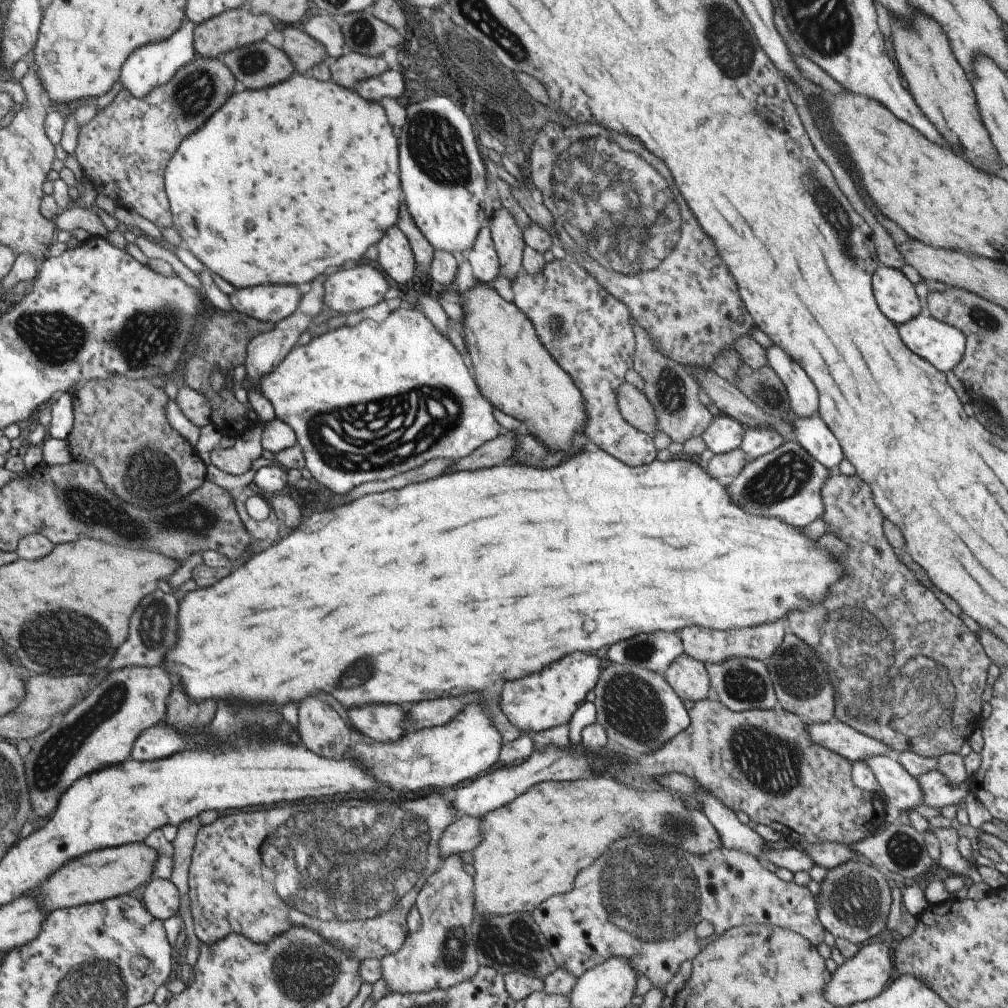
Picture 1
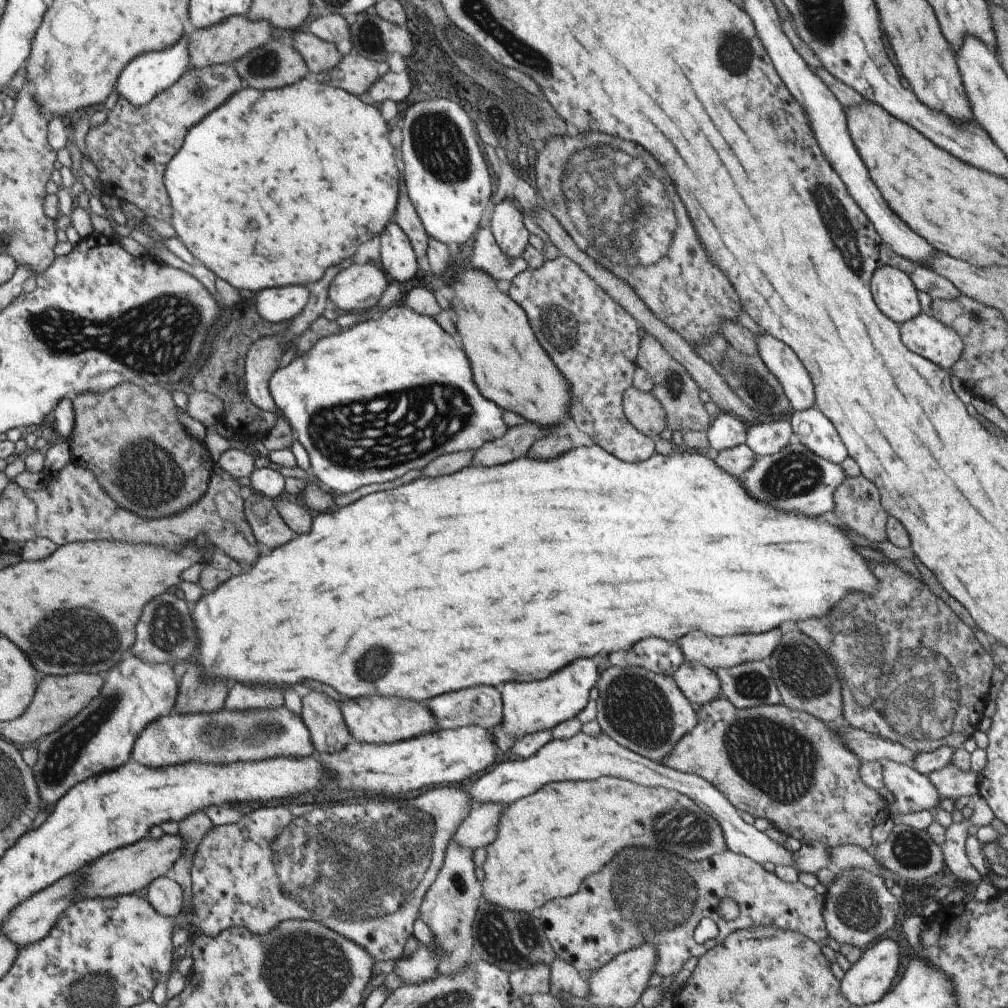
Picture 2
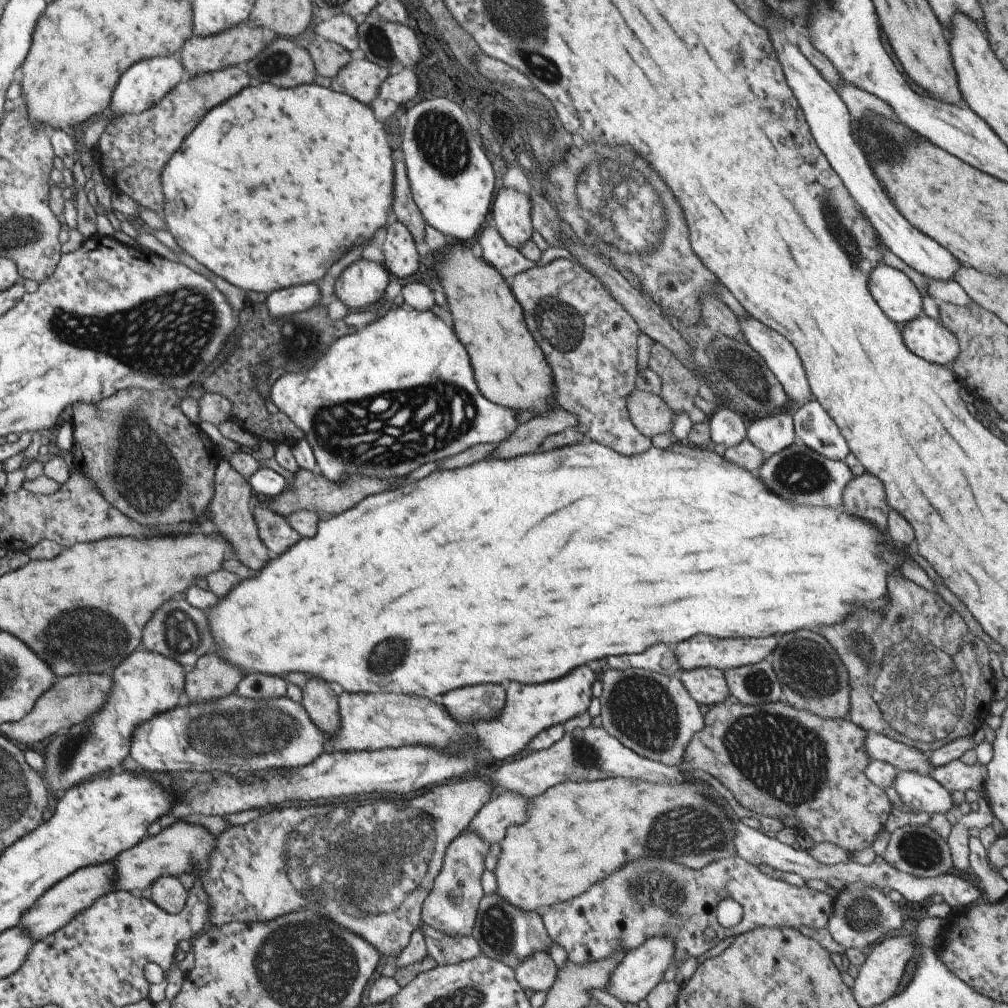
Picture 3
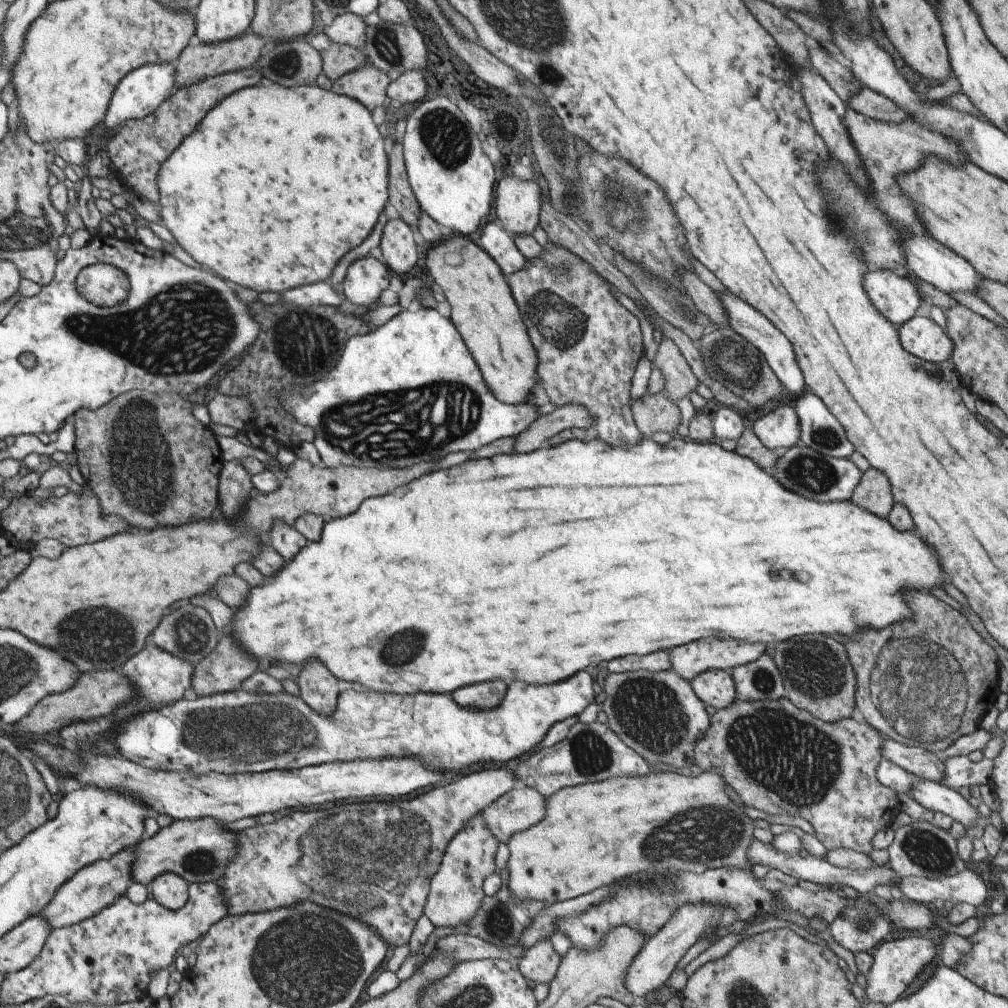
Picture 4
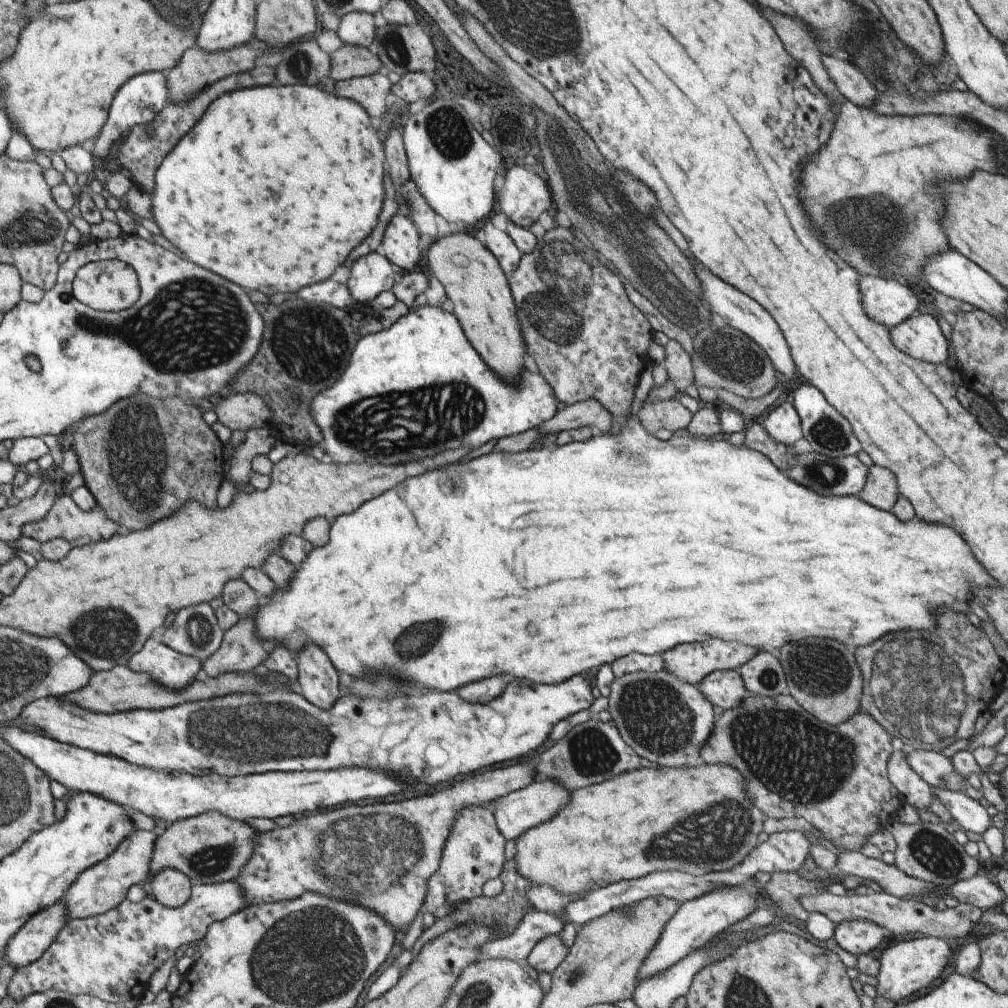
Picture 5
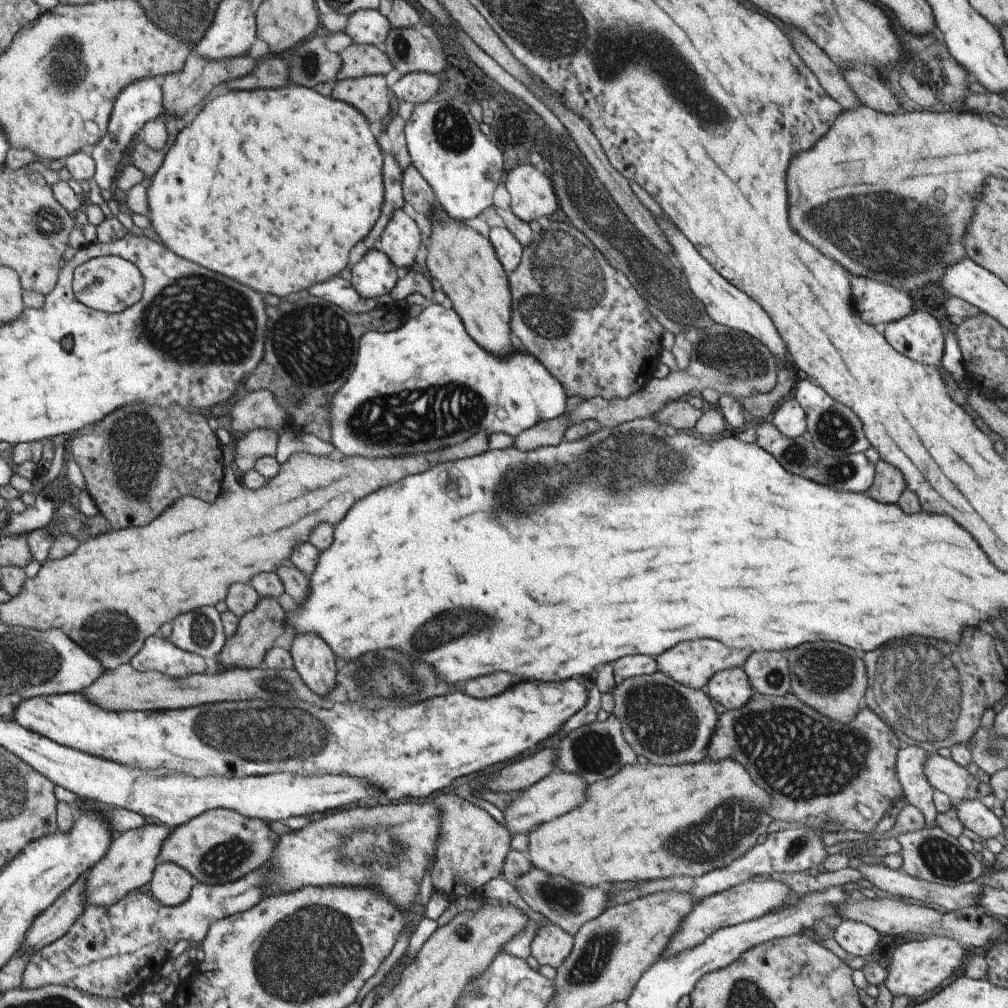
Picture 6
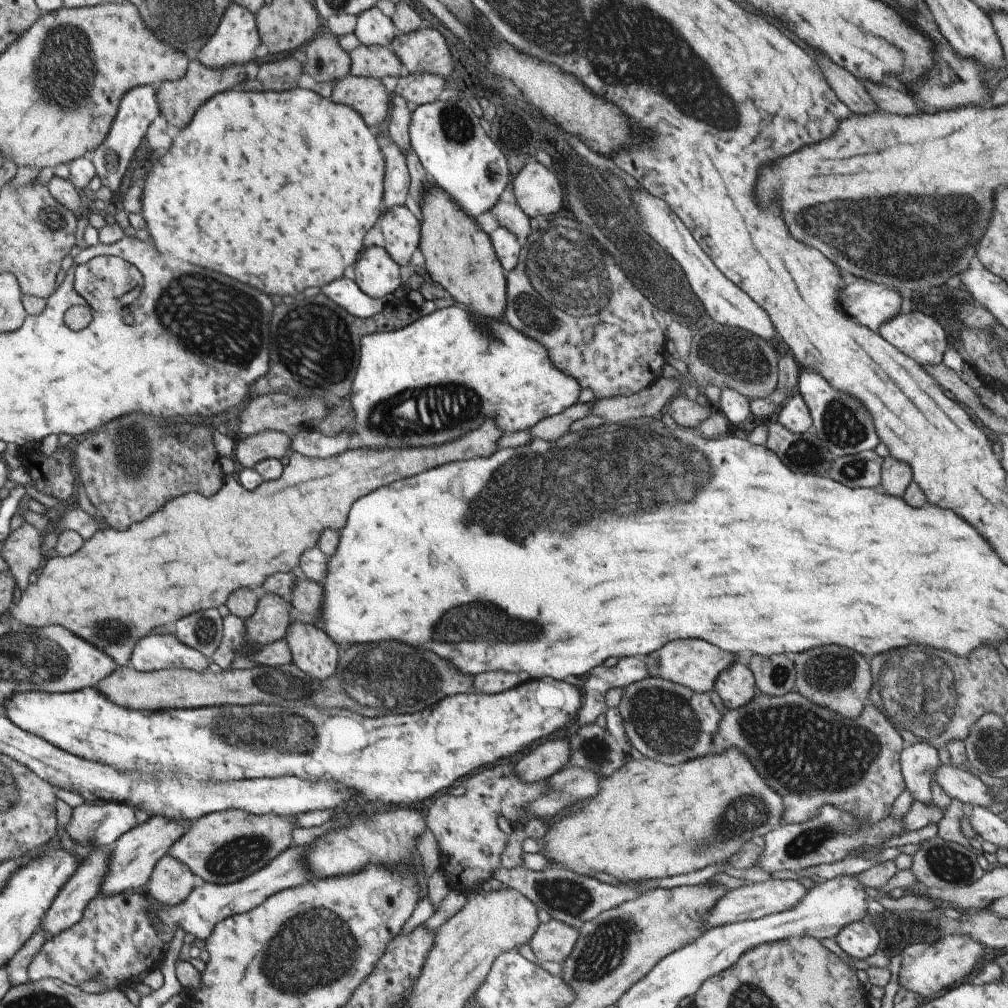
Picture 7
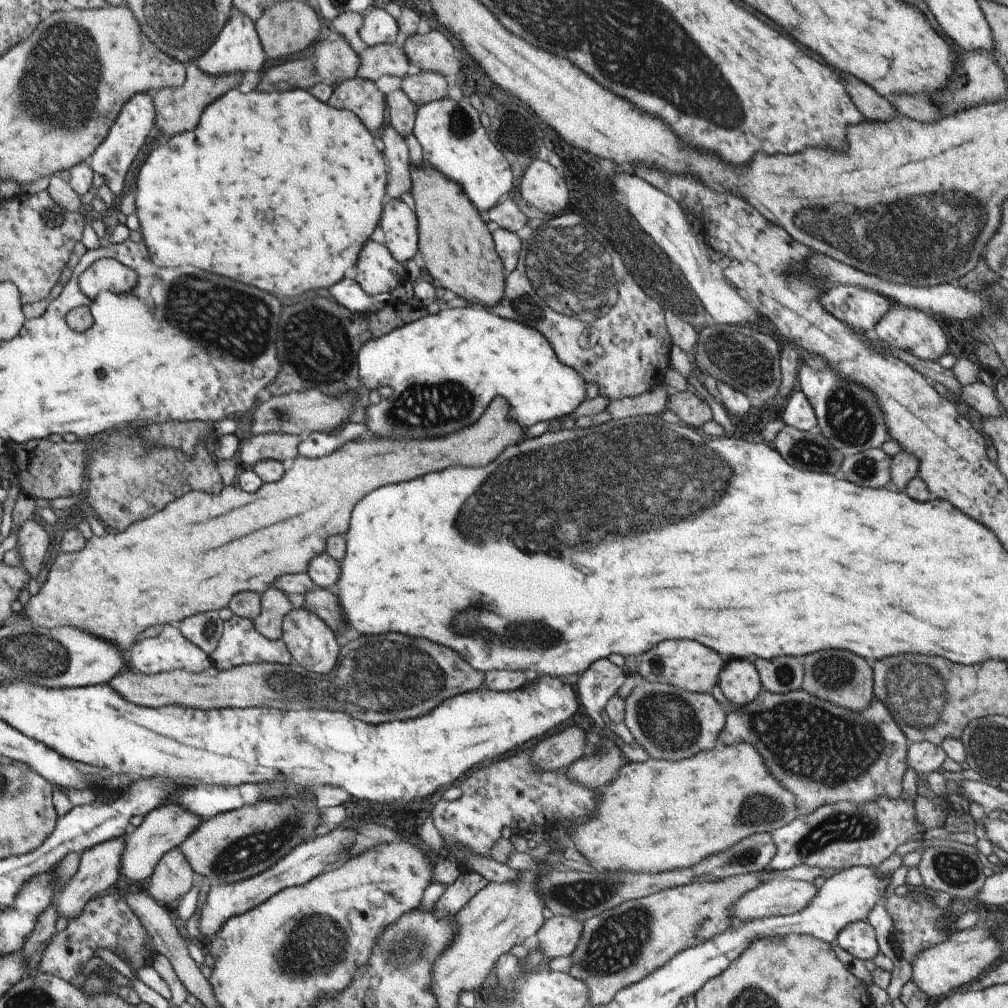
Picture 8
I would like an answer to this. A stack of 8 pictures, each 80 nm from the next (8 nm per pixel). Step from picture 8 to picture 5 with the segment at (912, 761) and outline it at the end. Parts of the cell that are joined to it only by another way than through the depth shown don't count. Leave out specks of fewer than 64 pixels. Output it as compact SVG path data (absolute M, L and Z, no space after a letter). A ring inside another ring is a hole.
M897 750L890 754L887 763L887 778L907 804L916 810L930 810L931 786L913 772L913 769L908 765L907 756L908 754L903 750Z

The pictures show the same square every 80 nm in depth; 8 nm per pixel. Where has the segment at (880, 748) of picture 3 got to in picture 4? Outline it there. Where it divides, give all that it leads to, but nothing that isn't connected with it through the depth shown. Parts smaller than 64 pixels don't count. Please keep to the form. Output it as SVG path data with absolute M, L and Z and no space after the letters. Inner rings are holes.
M884 738L882 758L889 759L920 780L941 783L944 779L942 760L920 746L904 745Z

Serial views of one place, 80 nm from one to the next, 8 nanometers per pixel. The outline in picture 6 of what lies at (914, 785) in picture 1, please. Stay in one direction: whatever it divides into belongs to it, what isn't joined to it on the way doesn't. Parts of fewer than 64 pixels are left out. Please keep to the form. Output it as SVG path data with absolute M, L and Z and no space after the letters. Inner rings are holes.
M977 798L964 801L955 801L956 813L963 827L977 834L979 838L1001 839L1004 831L999 818L987 809Z

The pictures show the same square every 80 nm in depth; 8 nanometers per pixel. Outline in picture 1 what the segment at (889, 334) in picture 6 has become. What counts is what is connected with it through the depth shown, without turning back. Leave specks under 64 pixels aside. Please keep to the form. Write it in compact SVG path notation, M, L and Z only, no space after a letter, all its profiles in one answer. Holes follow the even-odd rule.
M918 314L897 326L901 342L917 356L925 358L939 372L947 372L961 360L964 336L959 329L939 322L931 316Z

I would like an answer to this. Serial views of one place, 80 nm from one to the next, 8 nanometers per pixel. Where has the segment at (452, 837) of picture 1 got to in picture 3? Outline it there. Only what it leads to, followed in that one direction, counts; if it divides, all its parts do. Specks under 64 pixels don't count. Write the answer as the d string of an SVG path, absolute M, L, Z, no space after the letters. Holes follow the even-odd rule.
M513 792L494 795L469 820L465 832L473 832L489 845L501 842L509 826L523 824L527 820L527 800Z

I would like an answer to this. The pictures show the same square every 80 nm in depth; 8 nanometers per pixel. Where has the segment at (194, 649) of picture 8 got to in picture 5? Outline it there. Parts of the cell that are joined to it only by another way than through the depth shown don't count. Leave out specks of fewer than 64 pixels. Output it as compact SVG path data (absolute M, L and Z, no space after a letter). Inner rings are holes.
M148 638L139 652L133 654L126 664L133 672L147 673L154 681L170 689L182 689L201 674L201 662L194 656L178 653L176 650Z

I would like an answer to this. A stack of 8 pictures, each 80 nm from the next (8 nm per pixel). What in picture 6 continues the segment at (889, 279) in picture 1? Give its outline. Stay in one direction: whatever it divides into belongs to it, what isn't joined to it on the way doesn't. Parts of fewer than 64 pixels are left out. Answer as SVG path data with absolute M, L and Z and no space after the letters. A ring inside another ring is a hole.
M865 277L849 278L849 290L853 296L853 308L865 324L877 326L903 318L911 311L909 294L888 284Z

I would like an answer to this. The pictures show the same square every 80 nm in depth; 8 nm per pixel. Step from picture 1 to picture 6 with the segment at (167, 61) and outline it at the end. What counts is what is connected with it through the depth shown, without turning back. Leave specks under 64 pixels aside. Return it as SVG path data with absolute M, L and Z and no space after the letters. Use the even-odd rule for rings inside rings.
M153 77L139 79L124 86L118 92L112 104L105 136L102 136L93 147L87 149L94 162L94 175L91 179L96 182L101 190L109 188L113 184L115 176L117 176L122 167L119 164L121 156L123 156L123 152L129 146L133 136L139 134L145 122L162 116L162 114L162 92L159 84L153 80Z

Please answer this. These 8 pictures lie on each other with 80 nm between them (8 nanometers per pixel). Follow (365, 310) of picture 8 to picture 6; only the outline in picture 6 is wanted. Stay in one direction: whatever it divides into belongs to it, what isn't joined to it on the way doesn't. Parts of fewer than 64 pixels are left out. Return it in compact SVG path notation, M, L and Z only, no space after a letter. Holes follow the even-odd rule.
M335 276L327 279L323 284L315 284L309 288L309 294L321 297L330 303L336 304L345 312L358 315L368 313L377 308L376 299L363 298L353 287L350 281Z

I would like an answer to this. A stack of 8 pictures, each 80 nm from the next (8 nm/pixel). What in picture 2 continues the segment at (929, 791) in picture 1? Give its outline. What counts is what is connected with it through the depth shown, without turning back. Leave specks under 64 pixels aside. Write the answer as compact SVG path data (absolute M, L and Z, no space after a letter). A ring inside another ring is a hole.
M953 764L931 771L928 775L930 783L938 792L940 800L943 798L971 797L978 792L977 774L972 771L964 771Z

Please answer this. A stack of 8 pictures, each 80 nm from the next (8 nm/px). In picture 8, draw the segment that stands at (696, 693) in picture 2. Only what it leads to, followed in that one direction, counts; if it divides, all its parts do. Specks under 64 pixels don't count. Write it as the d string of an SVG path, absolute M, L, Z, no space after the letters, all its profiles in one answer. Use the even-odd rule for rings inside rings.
M743 659L725 660L717 675L716 685L727 702L739 707L749 704L763 689L754 664Z

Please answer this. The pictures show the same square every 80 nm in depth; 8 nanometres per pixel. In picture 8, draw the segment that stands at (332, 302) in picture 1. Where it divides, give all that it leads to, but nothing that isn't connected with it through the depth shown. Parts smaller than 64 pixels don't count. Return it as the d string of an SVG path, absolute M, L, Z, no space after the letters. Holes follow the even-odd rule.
M371 239L363 243L355 265L354 279L367 296L388 293L407 277L402 263L395 262L383 244Z

